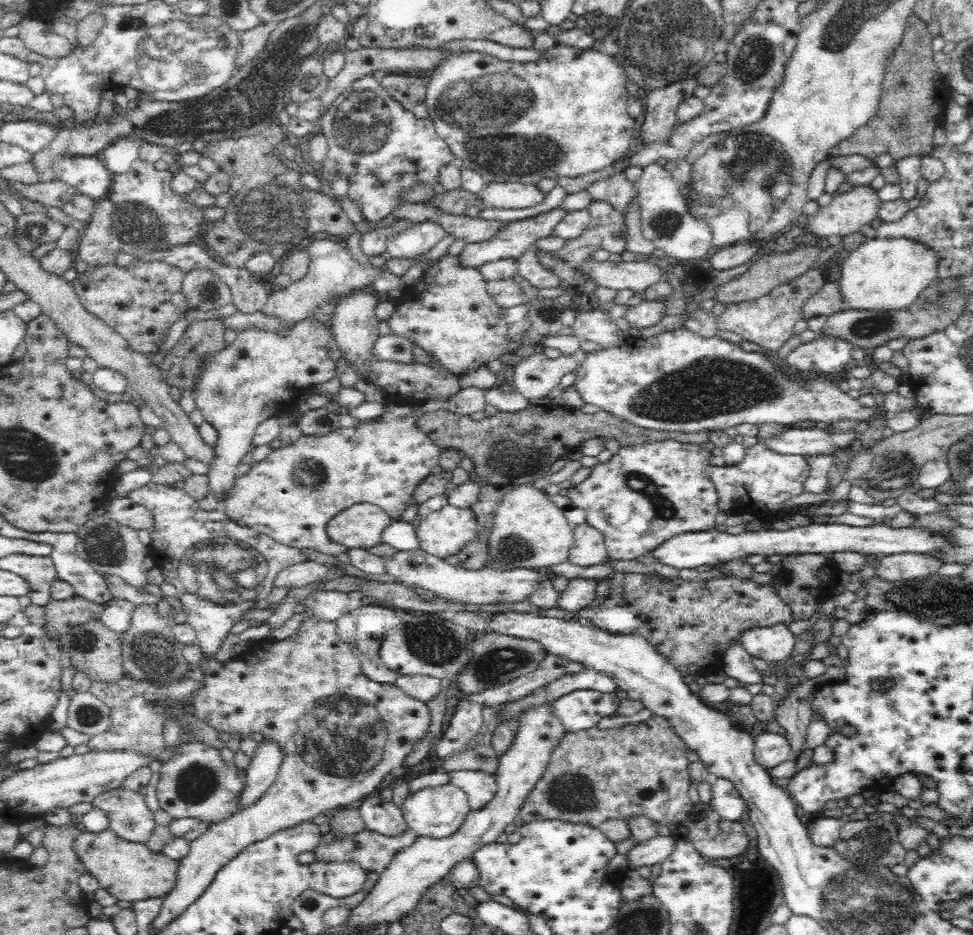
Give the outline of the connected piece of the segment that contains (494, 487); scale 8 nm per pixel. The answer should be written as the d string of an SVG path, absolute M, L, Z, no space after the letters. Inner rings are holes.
M528 406L519 412L496 412L494 416L475 421L469 416L449 412L446 407L434 412L424 413L416 420L418 430L426 433L434 444L445 451L456 449L463 457L474 463L472 475L480 485L480 494L471 509L478 523L474 538L455 555L443 559L458 568L480 569L489 558L488 536L493 528L494 513L502 497L517 486L533 483L548 475L550 467L560 458L577 450L577 446L586 439L615 438L620 446L643 444L646 441L677 440L688 444L706 444L710 440L708 431L702 432L662 432L640 428L630 424L610 412L600 410L594 414L585 414L580 409L567 406L552 407Z

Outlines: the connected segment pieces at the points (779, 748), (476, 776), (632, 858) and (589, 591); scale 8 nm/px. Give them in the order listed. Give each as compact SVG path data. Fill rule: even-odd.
M762 732L754 738L753 755L758 764L774 768L789 759L791 748L784 735Z
M456 770L449 773L449 778L450 784L464 791L472 811L486 807L497 792L497 780L490 773Z
M656 835L637 843L626 854L629 864L626 870L661 863L674 850L676 838L673 835Z
M594 578L570 579L567 588L560 593L557 606L564 612L568 611L568 614L592 606L598 582L599 580Z

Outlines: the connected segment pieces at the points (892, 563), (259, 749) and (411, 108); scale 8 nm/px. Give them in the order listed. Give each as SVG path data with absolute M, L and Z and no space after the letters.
M913 552L894 554L885 556L875 564L875 574L889 583L896 580L914 580L928 574L936 574L944 563L932 555Z
M266 740L257 743L254 756L247 768L244 791L239 801L240 810L255 804L276 780L284 753L276 741Z
M383 74L378 77L378 81L396 102L400 102L400 104L402 104L408 112L412 112L416 118L429 118L427 106L425 105L427 75Z

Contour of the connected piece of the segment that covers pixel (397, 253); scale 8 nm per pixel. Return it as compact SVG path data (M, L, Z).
M428 220L400 233L392 232L386 242L386 256L396 259L412 259L428 253L447 233L440 224Z

